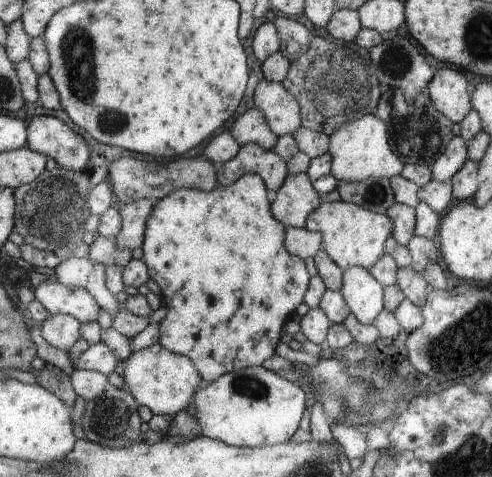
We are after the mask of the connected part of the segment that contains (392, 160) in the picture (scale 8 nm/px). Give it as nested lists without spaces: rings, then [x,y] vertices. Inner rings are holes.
[[[376,113],[364,115],[354,122],[346,122],[331,135],[329,154],[332,156],[332,174],[340,182],[362,182],[368,178],[390,179],[400,175],[404,162],[392,150],[391,137],[385,118]]]

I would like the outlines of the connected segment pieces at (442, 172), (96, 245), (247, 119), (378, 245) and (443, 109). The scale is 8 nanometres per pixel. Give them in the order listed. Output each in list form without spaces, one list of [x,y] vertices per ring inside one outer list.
[[[454,136],[446,150],[438,156],[438,160],[432,164],[432,179],[438,182],[450,182],[452,176],[466,164],[468,160],[468,148],[464,138]]]
[[[94,233],[94,238],[89,246],[87,258],[101,263],[104,266],[115,265],[120,268],[128,266],[132,260],[132,252],[118,246],[118,240],[114,237],[104,237]]]
[[[255,107],[246,110],[230,128],[230,135],[238,140],[241,147],[246,144],[256,144],[264,150],[274,151],[279,144],[279,136],[271,130],[267,123],[266,116]]]
[[[338,200],[338,202],[325,201],[323,205],[320,205],[320,208],[308,218],[305,228],[306,230],[316,231],[322,234],[324,238],[322,240],[323,250],[344,271],[352,267],[362,267],[369,270],[386,254],[387,240],[391,237],[395,224],[387,215],[375,214],[365,210],[362,206],[358,206],[358,204]]]
[[[440,68],[426,94],[435,108],[452,122],[460,124],[472,112],[468,78],[454,68]]]

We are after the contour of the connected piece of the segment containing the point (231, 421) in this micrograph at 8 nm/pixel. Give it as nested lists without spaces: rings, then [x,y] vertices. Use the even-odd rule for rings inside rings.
[[[252,366],[224,374],[195,396],[200,435],[232,447],[260,448],[288,443],[306,410],[304,390],[275,371]]]

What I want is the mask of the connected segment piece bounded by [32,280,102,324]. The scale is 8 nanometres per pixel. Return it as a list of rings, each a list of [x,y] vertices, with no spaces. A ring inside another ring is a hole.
[[[42,281],[32,288],[35,299],[53,314],[72,315],[85,322],[96,321],[99,316],[100,306],[96,300],[80,287],[63,285],[60,282]]]

